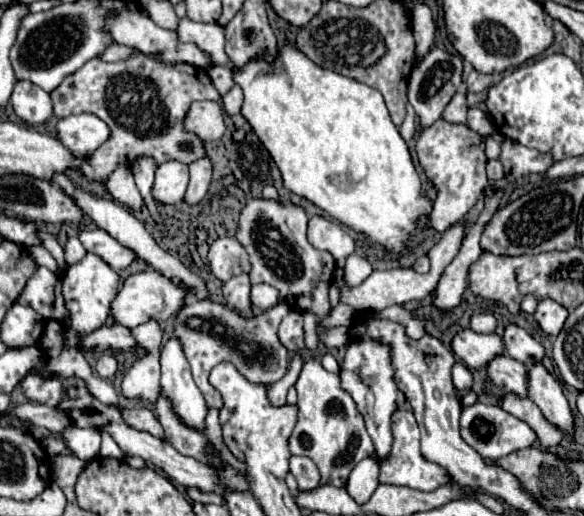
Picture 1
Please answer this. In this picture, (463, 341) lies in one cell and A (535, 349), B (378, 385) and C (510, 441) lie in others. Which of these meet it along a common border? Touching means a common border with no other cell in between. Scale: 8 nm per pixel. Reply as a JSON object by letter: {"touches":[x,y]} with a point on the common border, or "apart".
{"A":{"touches":[504,345]},"B":"apart","C":"apart"}

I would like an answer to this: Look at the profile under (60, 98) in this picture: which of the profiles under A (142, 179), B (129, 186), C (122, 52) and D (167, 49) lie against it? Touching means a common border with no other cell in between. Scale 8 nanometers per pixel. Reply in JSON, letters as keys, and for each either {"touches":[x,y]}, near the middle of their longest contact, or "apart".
{"A":{"touches":[145,155]},"B":{"touches":[114,169]},"C":{"touches":[118,60]},"D":{"touches":[168,64]}}

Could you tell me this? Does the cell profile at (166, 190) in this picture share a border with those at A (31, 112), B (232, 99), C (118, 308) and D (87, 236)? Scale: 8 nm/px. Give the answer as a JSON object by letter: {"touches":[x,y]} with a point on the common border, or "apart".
{"A":"apart","B":"apart","C":"apart","D":"apart"}

